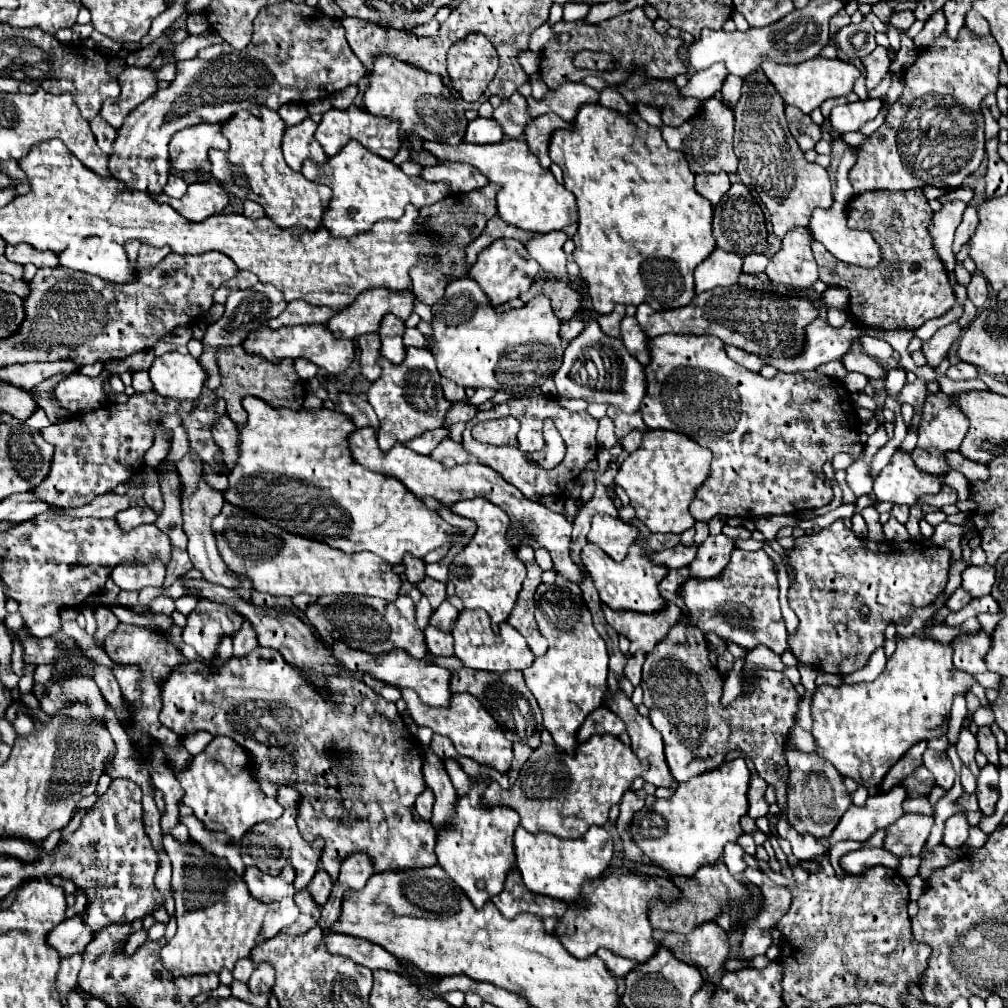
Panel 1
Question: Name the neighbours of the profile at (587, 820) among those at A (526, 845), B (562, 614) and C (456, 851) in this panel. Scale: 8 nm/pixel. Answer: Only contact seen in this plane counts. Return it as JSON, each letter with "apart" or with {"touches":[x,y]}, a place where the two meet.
{"A":{"touches":[558,836]},"B":{"touches":[572,750]},"C":{"touches":[500,805]}}

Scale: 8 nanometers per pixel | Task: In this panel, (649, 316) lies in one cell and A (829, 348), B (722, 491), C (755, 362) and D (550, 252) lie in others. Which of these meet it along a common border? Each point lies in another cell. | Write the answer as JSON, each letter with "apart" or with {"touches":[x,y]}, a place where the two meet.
{"A":{"touches":[802,346]},"B":{"touches":[691,334]},"C":{"touches":[744,350]},"D":"apart"}

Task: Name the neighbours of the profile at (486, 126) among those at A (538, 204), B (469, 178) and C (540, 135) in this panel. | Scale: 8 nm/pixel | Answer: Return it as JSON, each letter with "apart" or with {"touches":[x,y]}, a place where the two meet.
{"A":{"touches":[484,143]},"B":"apart","C":"apart"}

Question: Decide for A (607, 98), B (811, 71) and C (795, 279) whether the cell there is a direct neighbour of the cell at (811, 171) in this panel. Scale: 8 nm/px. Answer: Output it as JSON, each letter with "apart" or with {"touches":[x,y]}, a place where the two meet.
{"A":"apart","B":{"touches":[773,84]},"C":{"touches":[792,228]}}

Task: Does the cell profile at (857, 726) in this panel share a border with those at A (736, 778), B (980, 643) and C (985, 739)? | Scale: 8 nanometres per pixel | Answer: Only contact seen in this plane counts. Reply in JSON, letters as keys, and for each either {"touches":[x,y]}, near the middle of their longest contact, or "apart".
{"A":"apart","B":{"touches":[958,668]},"C":"apart"}

